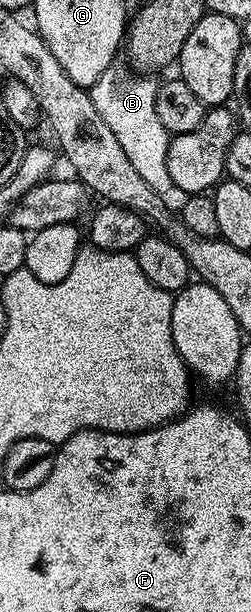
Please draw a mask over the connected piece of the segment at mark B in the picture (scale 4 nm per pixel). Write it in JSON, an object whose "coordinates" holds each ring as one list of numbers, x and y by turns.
{"coordinates":[[109,66,107,72,103,72,103,76,91,87,89,95,95,108,99,108,99,116,107,120,107,128,115,132,115,140,119,140,123,152,127,152,135,172,139,172,139,176,143,176,143,180,147,180,147,184,151,184,157,194,168,195,168,190,174,189,171,175,167,172,167,148,171,136,155,113,158,83,149,79,152,77,130,73,122,66]]}

